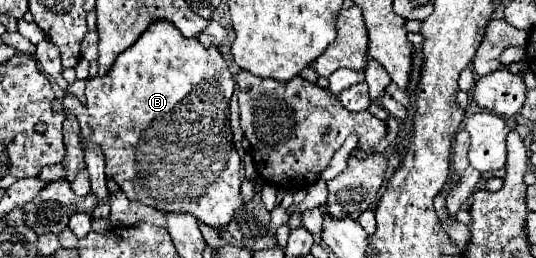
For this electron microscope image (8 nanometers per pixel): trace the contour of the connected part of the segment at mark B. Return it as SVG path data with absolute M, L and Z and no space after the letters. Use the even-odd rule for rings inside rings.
M160 22L152 24L148 28L148 32L144 32L140 36L138 42L134 42L130 48L126 48L112 64L112 68L108 70L108 74L104 76L94 76L88 80L86 84L86 108L88 108L88 126L92 130L90 134L90 142L98 144L102 148L102 154L106 158L106 176L114 178L120 186L120 190L128 196L128 200L138 200L146 206L158 208L162 212L190 212L194 214L200 222L204 222L206 226L212 228L226 228L228 222L232 220L232 214L244 206L242 198L240 198L240 156L234 148L232 142L232 132L230 132L230 124L228 124L228 104L234 92L234 82L232 76L226 68L226 62L222 58L222 54L218 52L218 48L204 48L198 40L186 40L178 28L174 28L170 22Z

